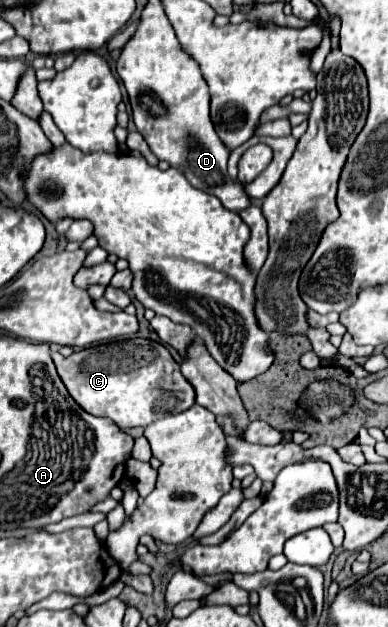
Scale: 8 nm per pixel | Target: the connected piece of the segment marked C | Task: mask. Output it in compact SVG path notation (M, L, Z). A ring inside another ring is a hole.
M129 338L89 346L69 358L53 352L57 372L73 400L93 416L111 418L121 430L147 426L167 414L177 414L195 404L195 390L181 374L169 350L149 338Z

